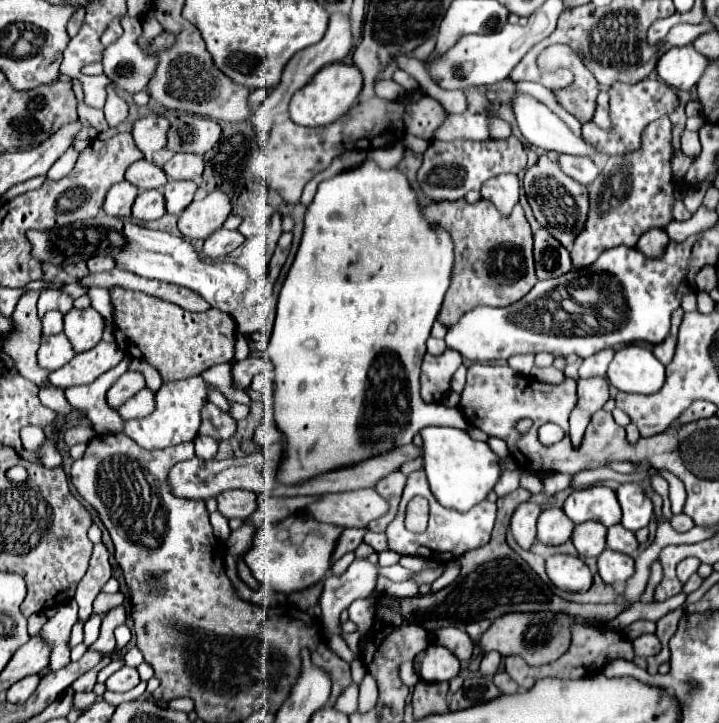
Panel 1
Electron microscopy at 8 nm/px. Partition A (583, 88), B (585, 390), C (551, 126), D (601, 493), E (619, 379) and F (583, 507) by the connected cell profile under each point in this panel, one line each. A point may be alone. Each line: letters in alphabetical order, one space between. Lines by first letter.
A
B
C
D F
E

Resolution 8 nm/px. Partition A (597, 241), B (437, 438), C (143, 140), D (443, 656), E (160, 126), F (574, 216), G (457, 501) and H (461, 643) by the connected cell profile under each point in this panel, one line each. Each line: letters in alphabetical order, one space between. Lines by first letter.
A
B G
C E
D
F
H

